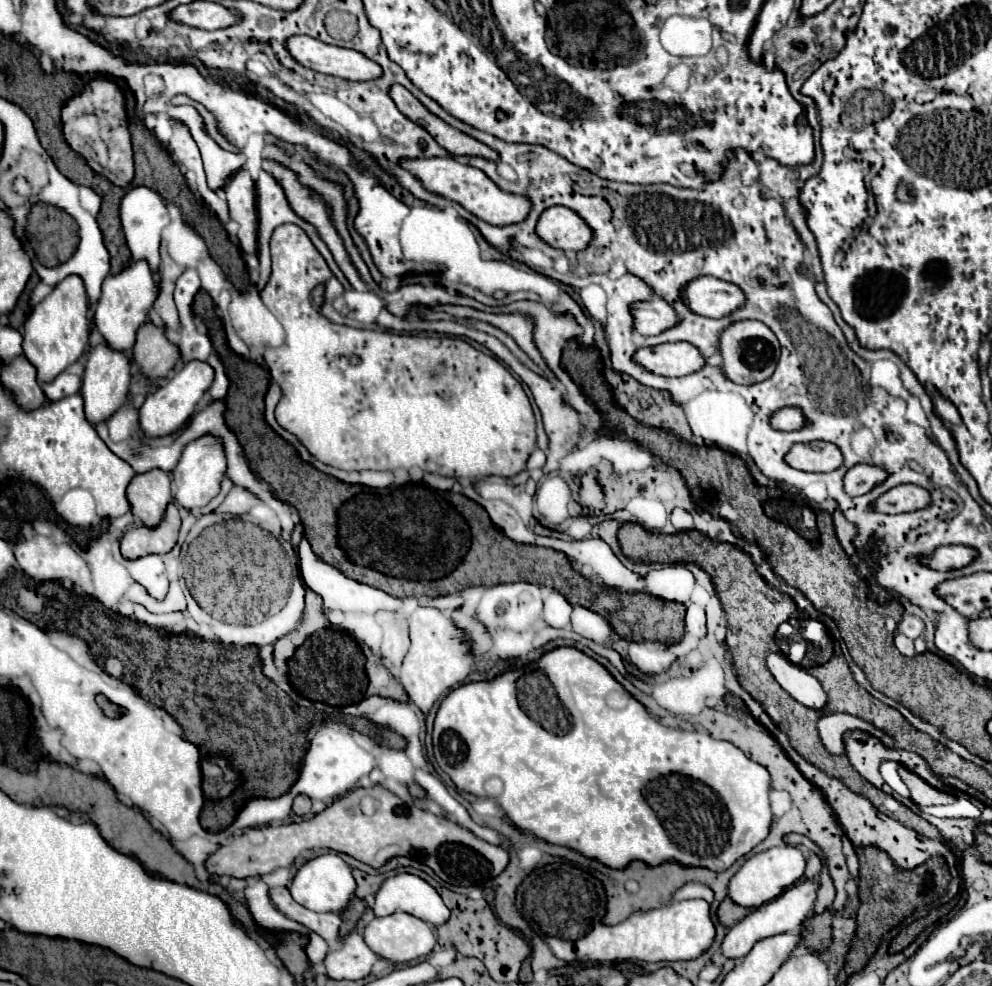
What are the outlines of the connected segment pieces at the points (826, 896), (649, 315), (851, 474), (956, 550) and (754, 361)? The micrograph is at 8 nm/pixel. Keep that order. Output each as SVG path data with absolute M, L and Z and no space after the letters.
M826 865L822 867L822 873L820 873L818 881L820 881L820 889L818 889L818 899L816 899L816 913L822 913L824 909L828 909L832 905L834 893L836 893L832 877L828 875L828 867Z
M660 297L634 305L634 329L644 337L660 335L662 331L676 327L678 323L680 317L676 315L674 307Z
M854 465L844 477L844 491L852 497L866 495L872 487L876 487L876 483L880 483L880 479L884 479L884 471L880 471L880 467Z
M948 545L948 547L938 547L932 557L924 559L924 565L930 565L932 569L940 571L952 571L952 569L962 569L968 563L976 559L976 549L964 547L964 545Z
M740 321L722 331L720 335L720 357L724 373L730 381L740 385L752 385L772 377L780 359L780 343L776 335L760 321Z

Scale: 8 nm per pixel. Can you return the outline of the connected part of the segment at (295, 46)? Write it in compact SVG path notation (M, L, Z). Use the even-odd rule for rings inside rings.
M296 35L286 43L290 55L312 71L334 75L346 81L370 81L380 79L382 67L372 63L364 53L338 45L328 45L318 39Z

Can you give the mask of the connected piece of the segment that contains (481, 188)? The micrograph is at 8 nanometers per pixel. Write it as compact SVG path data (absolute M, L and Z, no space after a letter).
M442 157L402 159L400 165L404 169L408 169L412 175L416 175L428 191L460 203L466 211L470 211L472 215L476 215L478 219L482 219L490 225L520 223L528 217L528 211L532 209L532 203L528 203L528 197L512 195L512 193L496 187L496 183L492 183L492 179L488 179L488 175L484 175L484 171L470 167L470 165L462 165L462 163L454 161L452 157L446 157L446 159L442 159Z

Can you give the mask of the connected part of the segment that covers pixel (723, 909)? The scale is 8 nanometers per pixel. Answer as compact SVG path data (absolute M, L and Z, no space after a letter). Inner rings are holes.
M726 897L726 899L720 903L720 907L718 907L718 917L720 917L720 921L722 921L728 929L734 927L734 925L736 925L740 919L744 919L748 913L750 913L748 907L740 907L740 905L732 903L730 897Z

